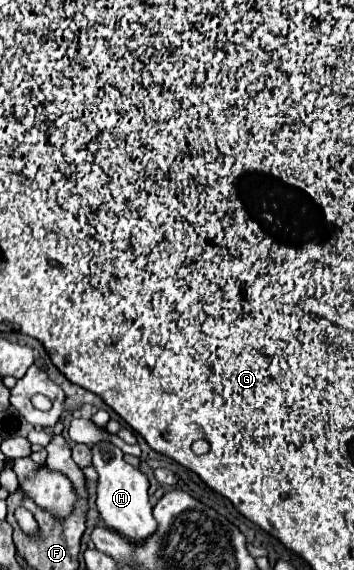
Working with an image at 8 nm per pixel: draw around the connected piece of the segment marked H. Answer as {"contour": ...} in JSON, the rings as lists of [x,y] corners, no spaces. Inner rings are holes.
{"contour":[[[98,443],[98,447],[92,447],[92,455],[94,469],[100,475],[96,505],[106,527],[116,531],[130,543],[142,543],[158,529],[158,521],[154,519],[152,505],[148,501],[148,477],[140,469],[128,465],[122,459],[124,453],[110,443]]]}

